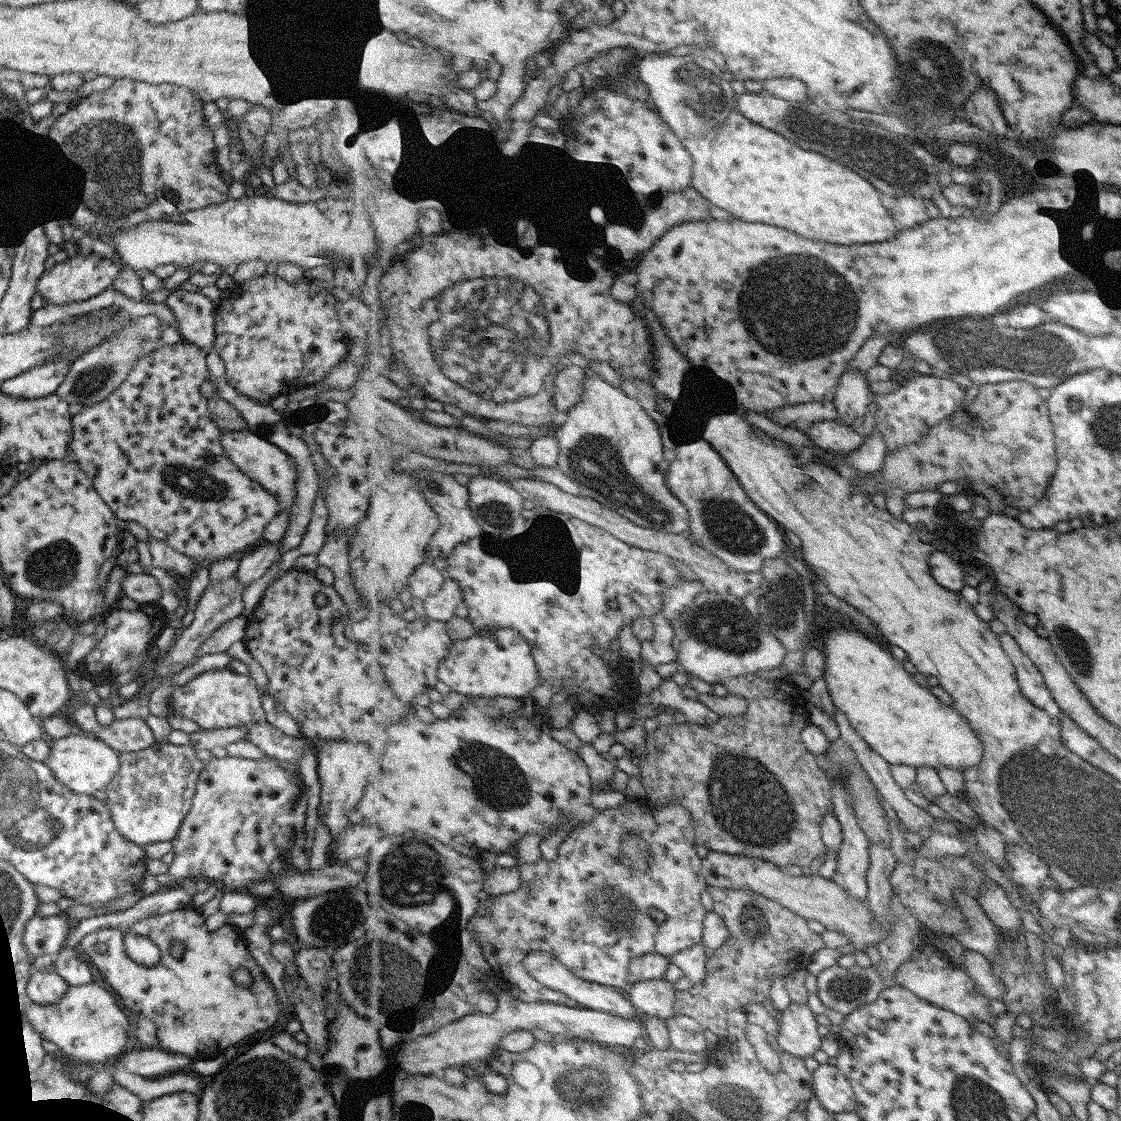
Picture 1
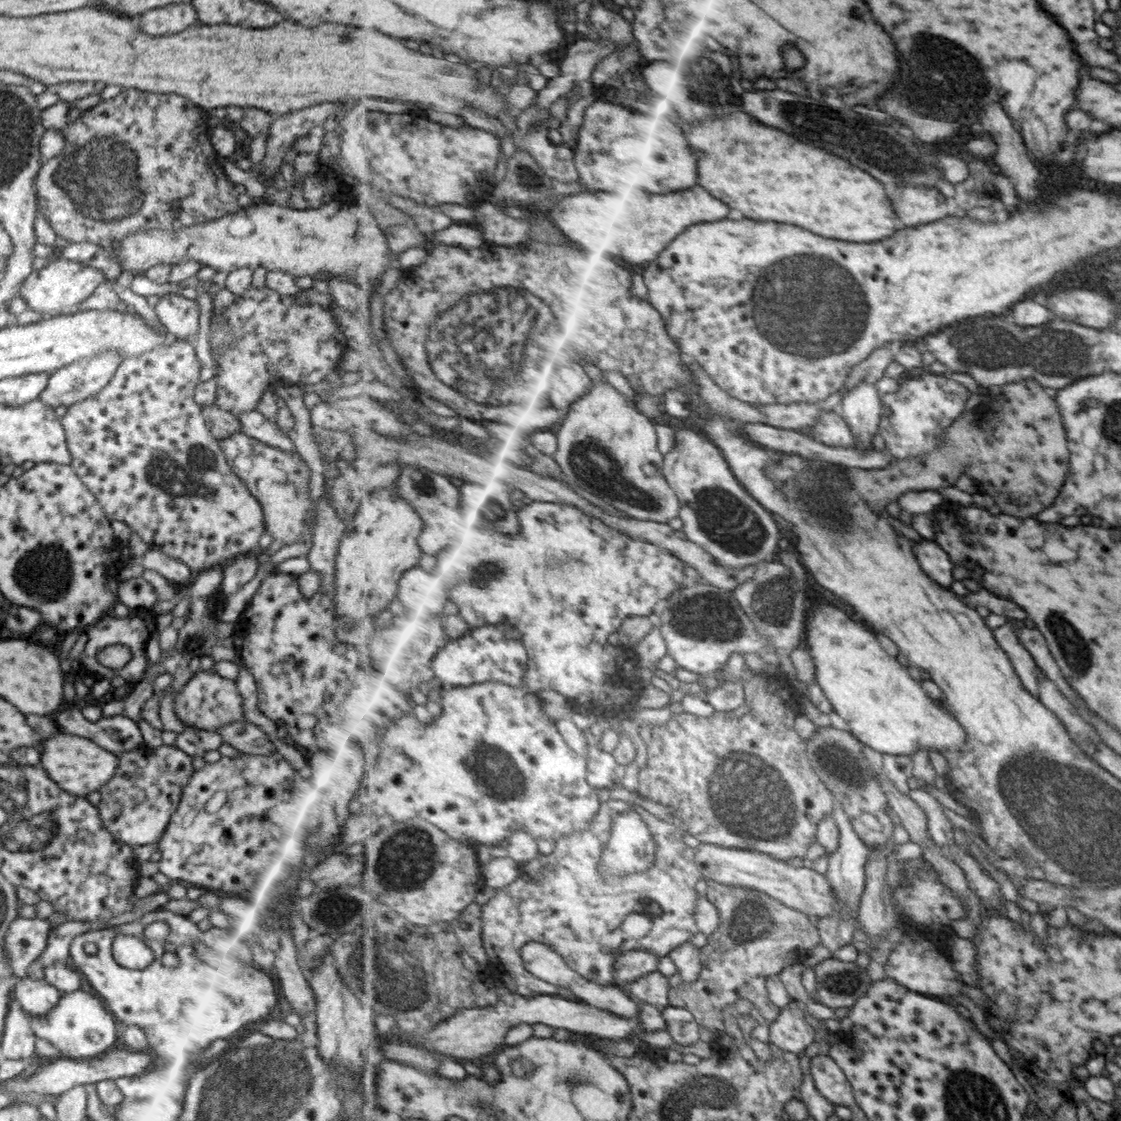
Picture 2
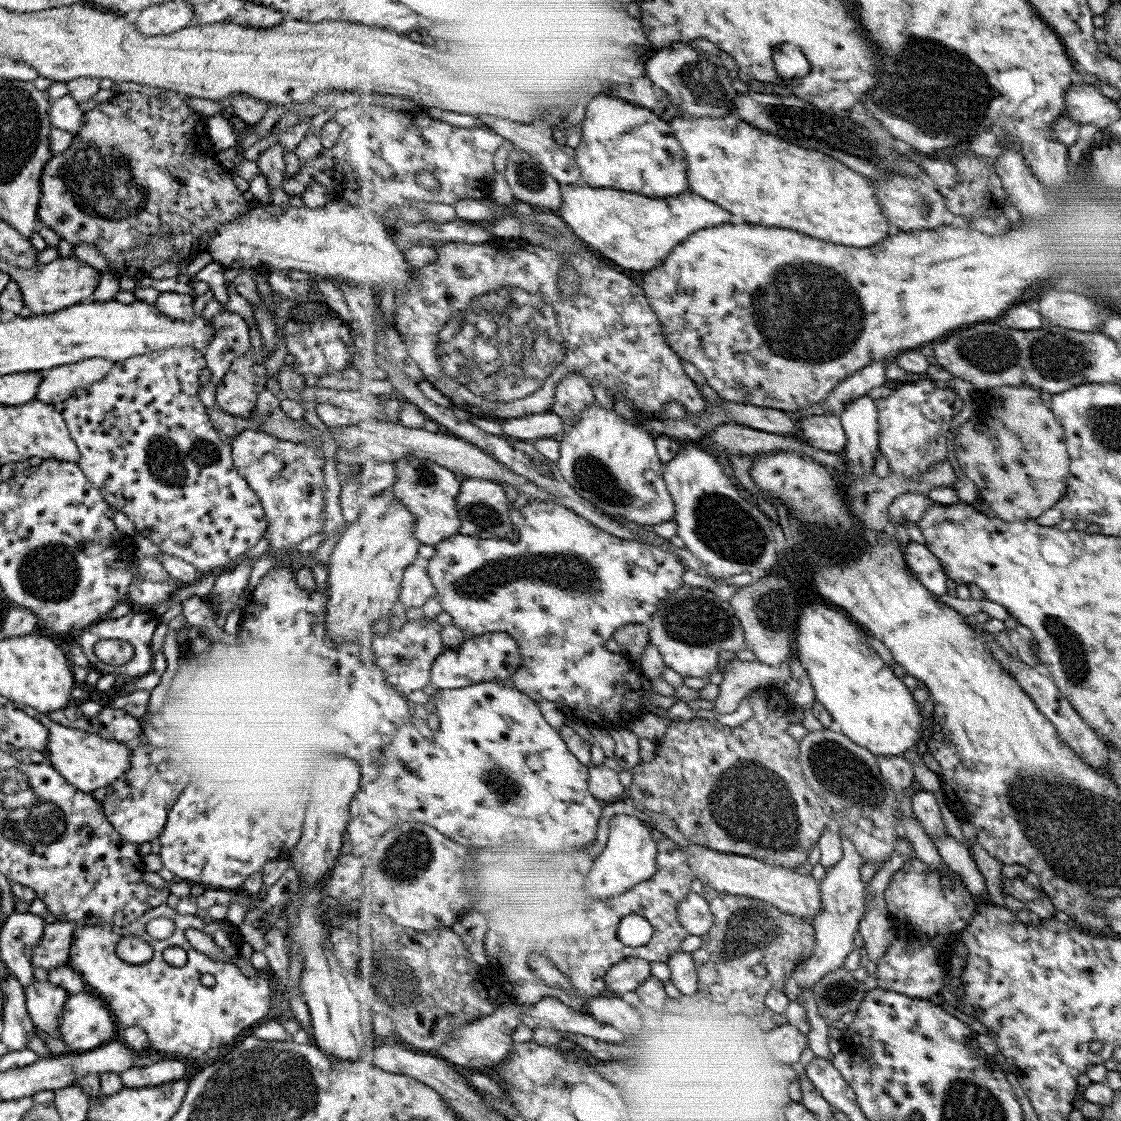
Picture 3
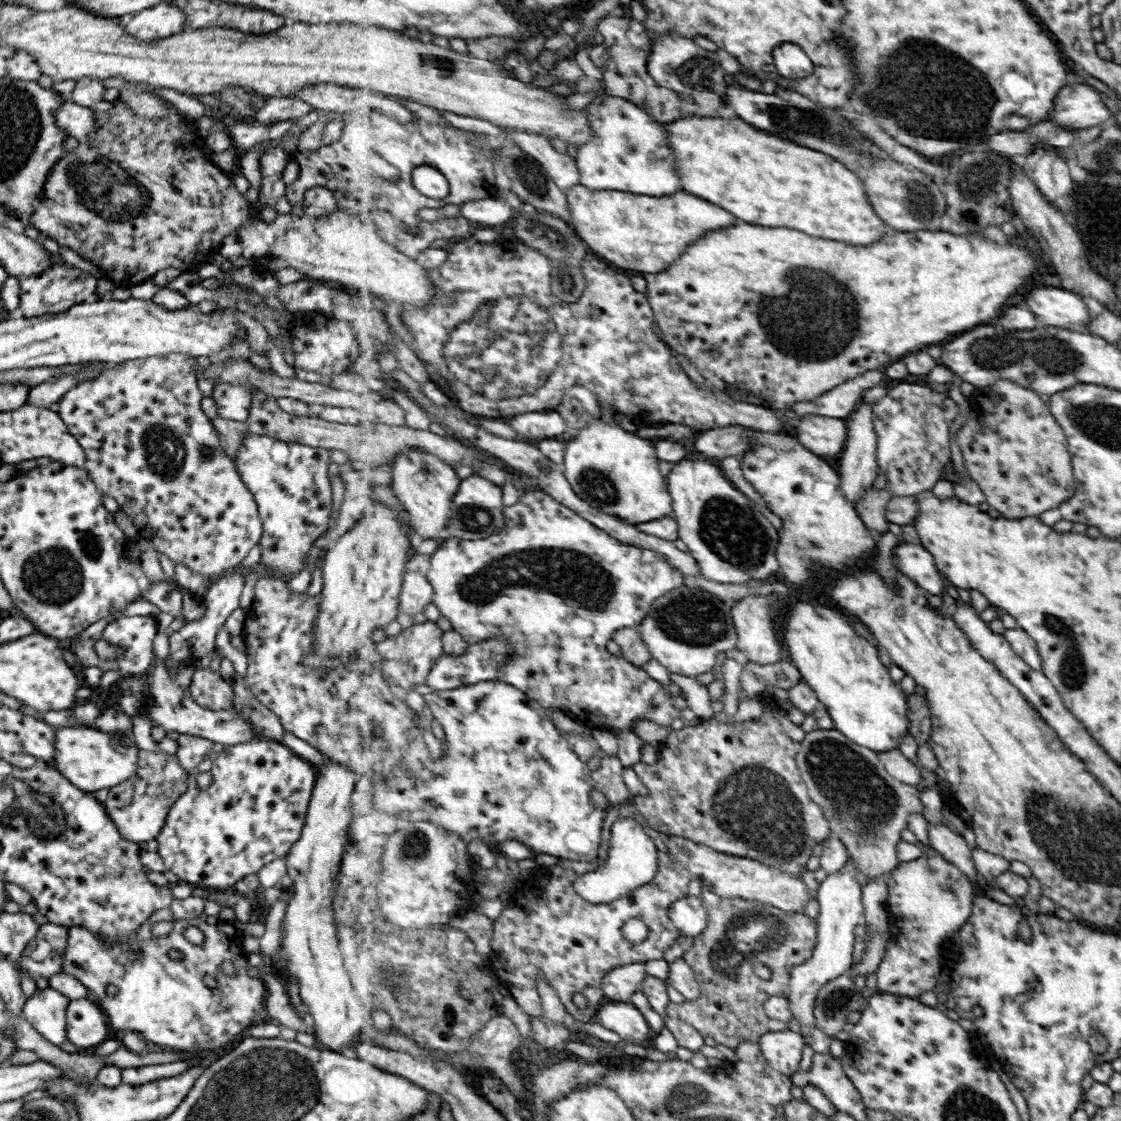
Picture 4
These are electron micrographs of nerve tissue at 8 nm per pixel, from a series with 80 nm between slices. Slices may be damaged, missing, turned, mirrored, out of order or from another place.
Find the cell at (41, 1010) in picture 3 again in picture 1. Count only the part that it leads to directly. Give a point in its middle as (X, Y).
(48, 988)

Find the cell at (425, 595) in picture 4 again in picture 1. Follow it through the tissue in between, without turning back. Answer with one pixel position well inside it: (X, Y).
(427, 581)

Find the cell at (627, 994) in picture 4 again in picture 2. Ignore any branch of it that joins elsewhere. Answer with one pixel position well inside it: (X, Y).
(632, 966)

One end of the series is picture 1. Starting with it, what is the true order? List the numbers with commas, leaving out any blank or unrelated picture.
1, 2, 3, 4

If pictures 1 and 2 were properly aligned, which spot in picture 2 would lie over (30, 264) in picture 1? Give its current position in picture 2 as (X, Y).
(20, 266)

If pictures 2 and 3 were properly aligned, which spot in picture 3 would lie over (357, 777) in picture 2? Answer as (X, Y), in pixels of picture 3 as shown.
(355, 782)

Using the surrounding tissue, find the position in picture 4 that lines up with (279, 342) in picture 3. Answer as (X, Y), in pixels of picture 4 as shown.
(279, 342)

